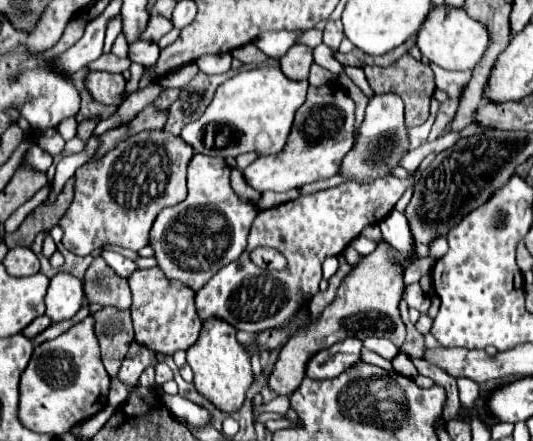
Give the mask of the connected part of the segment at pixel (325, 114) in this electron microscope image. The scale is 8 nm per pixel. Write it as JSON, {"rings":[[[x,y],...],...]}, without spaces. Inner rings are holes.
{"rings":[[[309,86],[305,104],[297,110],[291,134],[283,152],[275,156],[259,156],[251,166],[243,170],[245,180],[259,192],[287,192],[305,184],[331,178],[337,174],[341,158],[353,146],[355,130],[355,102],[333,86]]]}

